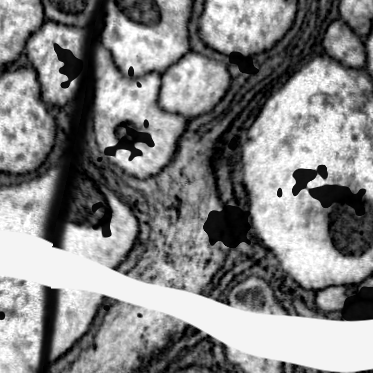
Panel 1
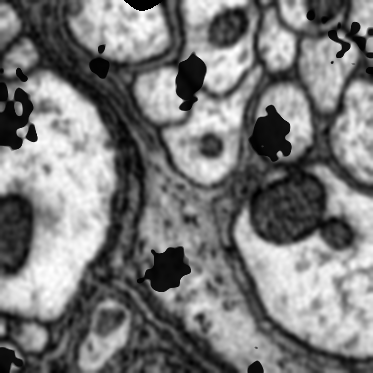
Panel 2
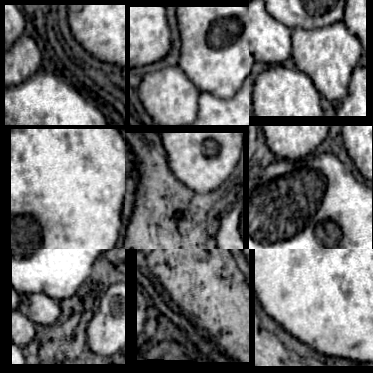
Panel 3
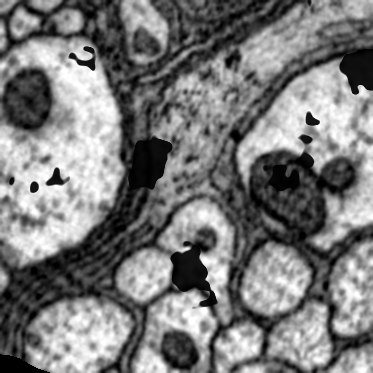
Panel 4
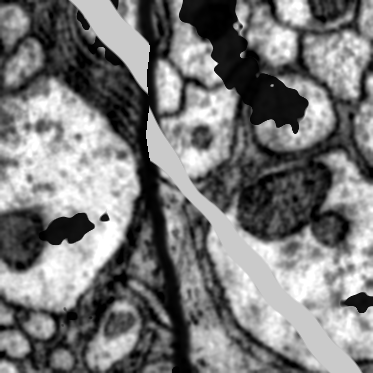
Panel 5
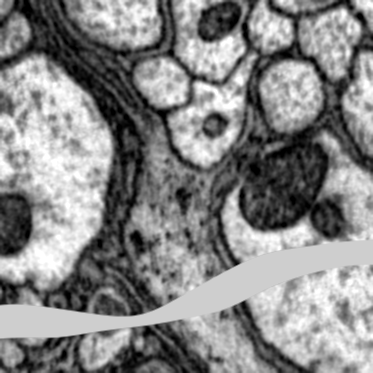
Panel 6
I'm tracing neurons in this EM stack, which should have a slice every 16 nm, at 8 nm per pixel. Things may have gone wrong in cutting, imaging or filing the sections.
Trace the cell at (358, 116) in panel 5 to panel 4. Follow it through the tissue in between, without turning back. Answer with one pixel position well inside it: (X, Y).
(364, 282)

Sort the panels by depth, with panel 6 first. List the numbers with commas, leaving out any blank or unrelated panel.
6, 3, 1, 2, 4, 5

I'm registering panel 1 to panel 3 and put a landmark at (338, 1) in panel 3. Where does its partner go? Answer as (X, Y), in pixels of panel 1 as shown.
(50, 0)

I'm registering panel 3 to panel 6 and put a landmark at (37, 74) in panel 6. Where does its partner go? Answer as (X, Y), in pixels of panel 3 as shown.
(44, 96)

